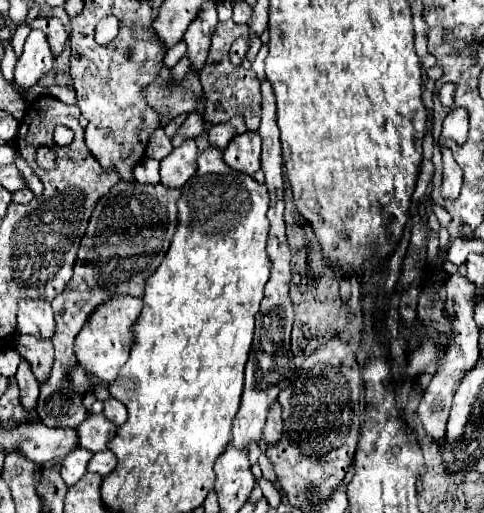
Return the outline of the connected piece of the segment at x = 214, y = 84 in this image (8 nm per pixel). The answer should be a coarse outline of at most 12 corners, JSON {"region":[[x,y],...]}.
{"region":[[220,22],[200,82],[206,122],[242,116],[258,128],[260,80],[230,64],[246,24]]}

